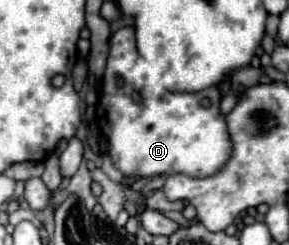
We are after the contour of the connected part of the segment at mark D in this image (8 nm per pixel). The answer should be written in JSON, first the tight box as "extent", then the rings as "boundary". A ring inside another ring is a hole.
{"extent":[97,27,231,175],"boundary":[[[121,27],[111,35],[103,91],[97,103],[97,125],[111,145],[109,155],[123,175],[213,175],[231,155],[225,117],[219,115],[221,95],[217,87],[193,95],[171,93],[167,81],[165,59],[145,59],[137,53],[133,27]],[[205,99],[209,105],[203,105]]]}

